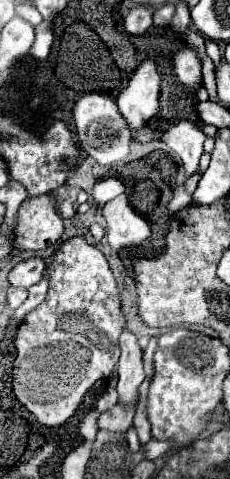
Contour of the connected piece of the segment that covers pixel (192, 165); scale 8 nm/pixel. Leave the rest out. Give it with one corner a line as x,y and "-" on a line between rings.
179,122
173,128
169,128
161,140
165,144
171,144
171,148
181,156
185,178
193,176
199,168
199,158
203,154
203,142
205,134
197,128
195,122

